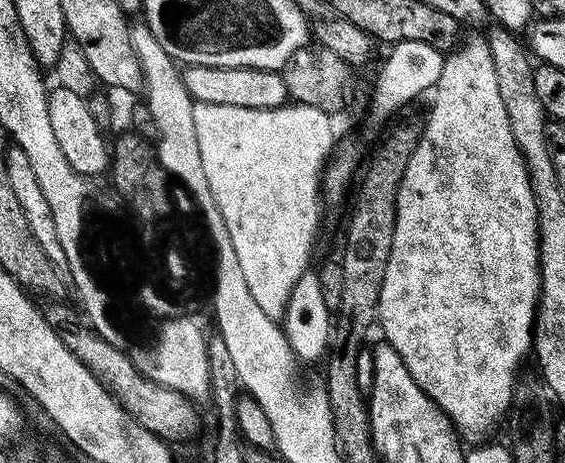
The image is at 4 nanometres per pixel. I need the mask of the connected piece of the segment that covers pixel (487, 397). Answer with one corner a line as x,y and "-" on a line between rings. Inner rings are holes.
476,36
469,44
461,43
451,54
445,55
442,78
438,78
434,95
431,97
432,109
424,120
424,135
421,136
414,154
406,162
406,170
396,191
396,221
392,235
390,258
386,262
386,274
382,278
382,290
378,298
376,314
378,328
384,331
383,339
406,362
410,378
422,386
422,390
439,406
452,421
457,437
465,445
480,446
493,439
492,431
505,423
512,411
512,395
516,381
521,375
520,363
529,359
534,348
534,325
536,306
540,302
540,254
537,235
537,212
535,195
532,193
531,178
524,156
511,134
510,121
506,108
498,94
498,78
495,76
494,62
485,37

